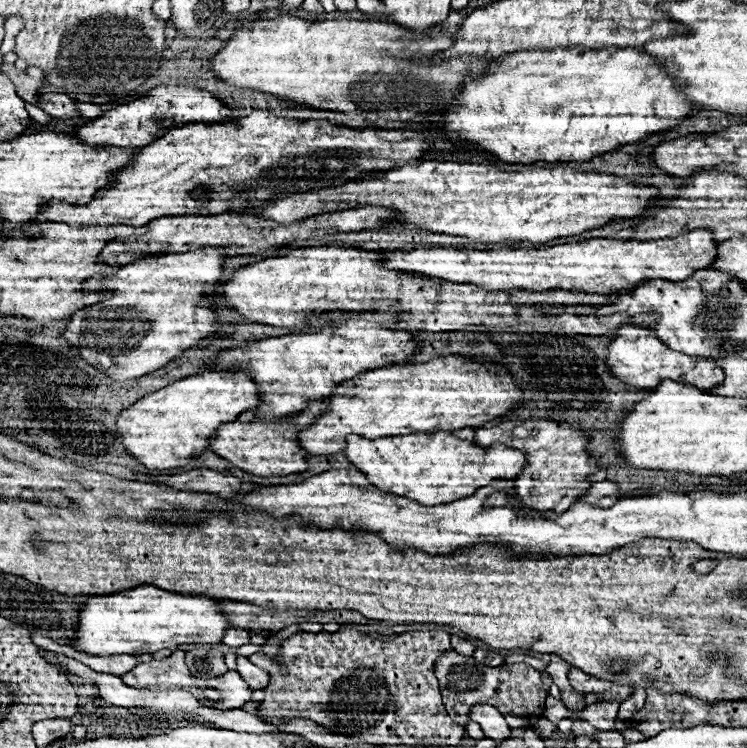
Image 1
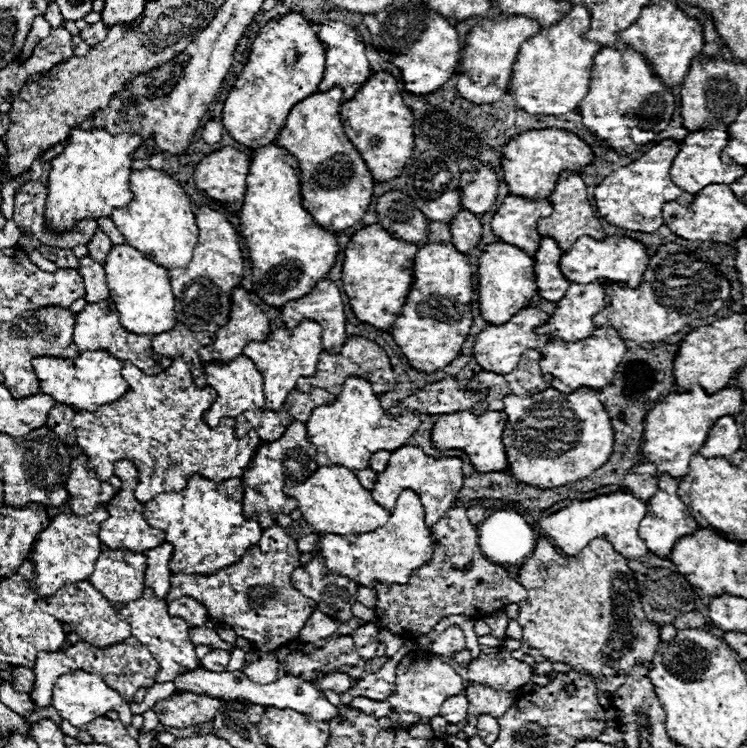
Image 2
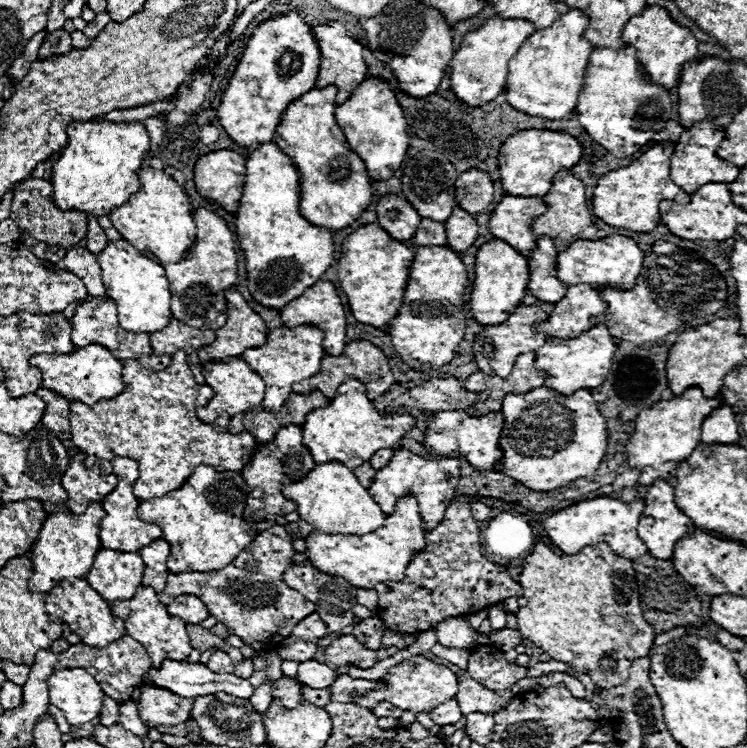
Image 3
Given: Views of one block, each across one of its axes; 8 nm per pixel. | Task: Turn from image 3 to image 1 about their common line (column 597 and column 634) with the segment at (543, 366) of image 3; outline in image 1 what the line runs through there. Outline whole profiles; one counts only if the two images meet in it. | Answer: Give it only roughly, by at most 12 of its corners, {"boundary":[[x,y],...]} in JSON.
{"boundary":[[618,328],[606,368],[626,386],[666,378],[714,388],[714,360],[670,350],[648,328]]}

